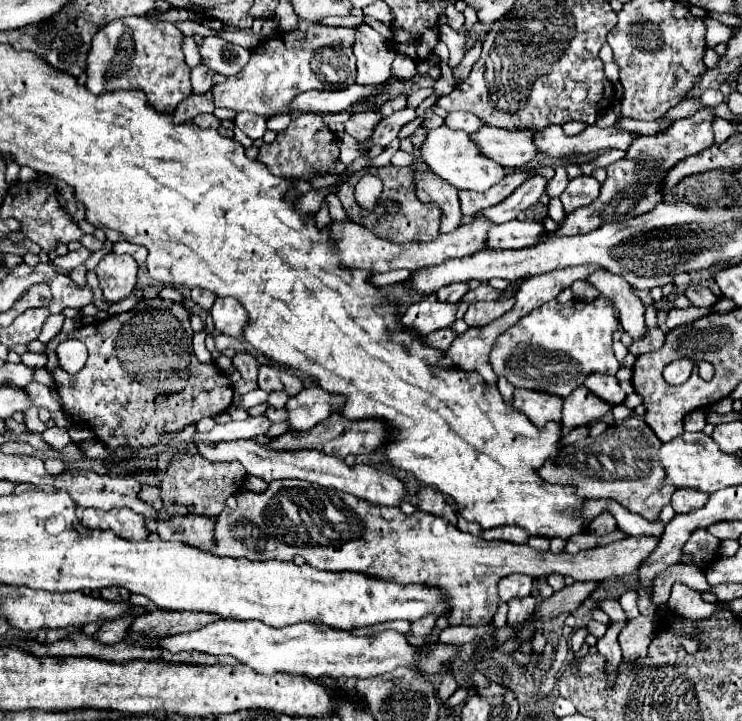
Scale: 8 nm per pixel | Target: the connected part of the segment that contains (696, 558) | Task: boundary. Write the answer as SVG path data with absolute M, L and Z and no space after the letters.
M695 530L684 545L683 552L693 558L693 564L699 570L705 572L713 562L719 560L719 552L717 552L719 546L721 542L713 538L707 530Z

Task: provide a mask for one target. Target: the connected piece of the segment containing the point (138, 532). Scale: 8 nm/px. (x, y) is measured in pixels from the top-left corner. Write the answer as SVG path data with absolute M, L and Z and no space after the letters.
M85 508L81 514L83 526L113 530L117 536L125 540L147 540L149 532L145 528L145 516L137 514L129 508L113 508L113 510L97 510Z

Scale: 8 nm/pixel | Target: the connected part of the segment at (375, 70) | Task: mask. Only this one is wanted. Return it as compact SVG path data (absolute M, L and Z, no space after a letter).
M357 26L353 54L357 58L357 84L381 84L389 78L395 54L371 26Z

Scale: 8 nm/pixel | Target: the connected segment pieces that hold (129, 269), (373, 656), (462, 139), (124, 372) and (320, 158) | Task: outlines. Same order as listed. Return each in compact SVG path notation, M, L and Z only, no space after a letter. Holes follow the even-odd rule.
M105 254L95 266L95 274L99 278L105 300L119 302L127 298L137 284L137 268L137 262L129 254Z
M217 620L199 630L187 634L175 634L157 642L159 648L177 652L205 652L215 656L233 656L237 662L247 664L259 674L299 674L307 678L319 678L323 674L331 678L353 676L353 678L369 678L383 672L389 672L397 666L409 666L413 656L419 654L419 670L425 674L437 674L443 666L447 666L457 654L459 646L453 644L427 644L429 652L419 652L415 646L407 642L401 632L383 630L375 636L353 636L345 630L329 630L329 626L321 626L315 622L293 624L285 628L263 626L257 620Z
M447 126L429 130L423 144L419 146L419 152L413 154L413 162L425 162L433 174L443 178L457 190L485 192L493 184L497 184L501 178L505 178L505 168L497 166L495 162L489 162L489 158L481 158L481 154L477 154L477 146L473 146L473 142L469 142L467 132L451 130Z
M141 300L139 306L131 312L123 312L117 316L109 316L103 322L85 324L71 334L59 332L49 344L47 344L47 364L59 398L61 408L67 412L67 416L77 424L89 428L99 442L103 442L109 450L117 450L119 446L129 446L133 450L155 446L161 434L165 432L179 432L187 424L199 422L205 416L217 416L219 412L227 410L233 404L233 382L225 372L217 368L215 362L203 364L197 360L193 348L191 348L193 330L189 324L189 312L177 302L171 300ZM79 338L89 348L89 360L85 368L79 374L67 374L57 364L55 348L59 342Z
M301 114L297 116L287 130L279 132L275 142L263 144L259 148L257 160L269 168L271 174L277 176L295 176L295 178L311 178L313 174L323 174L335 160L339 158L339 140L337 136L327 128L321 114Z

